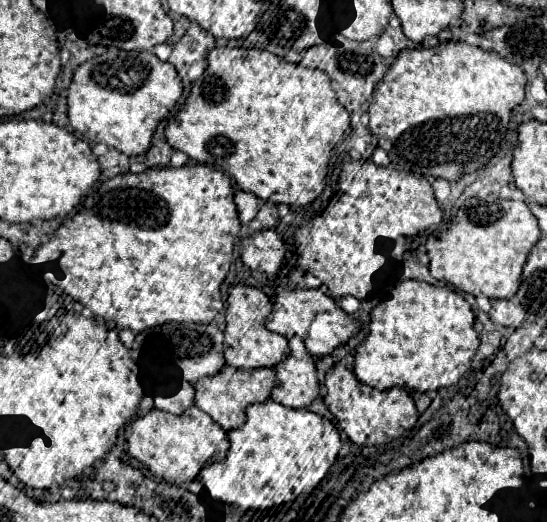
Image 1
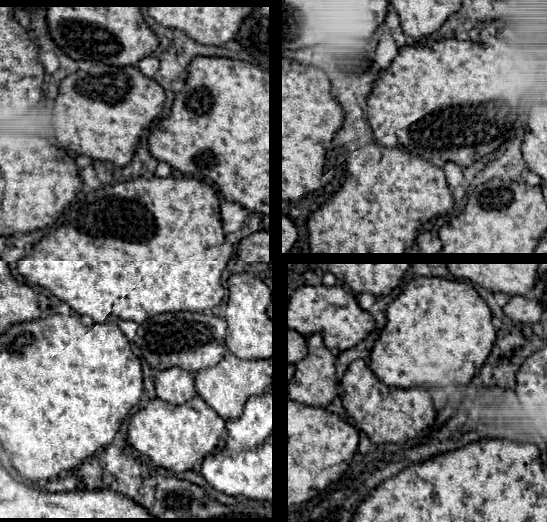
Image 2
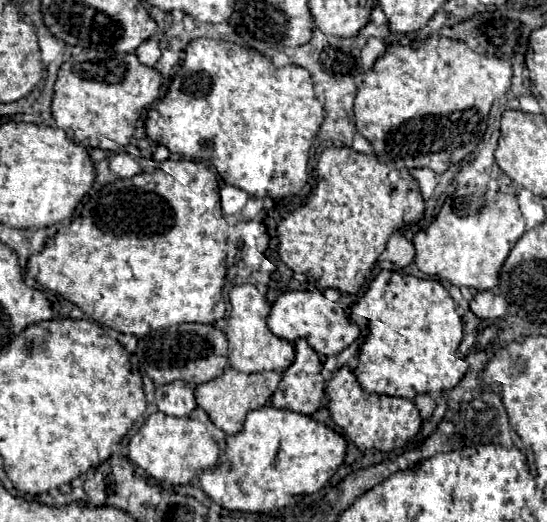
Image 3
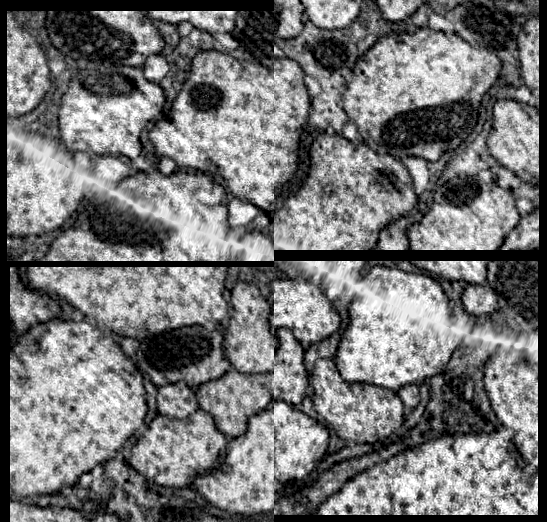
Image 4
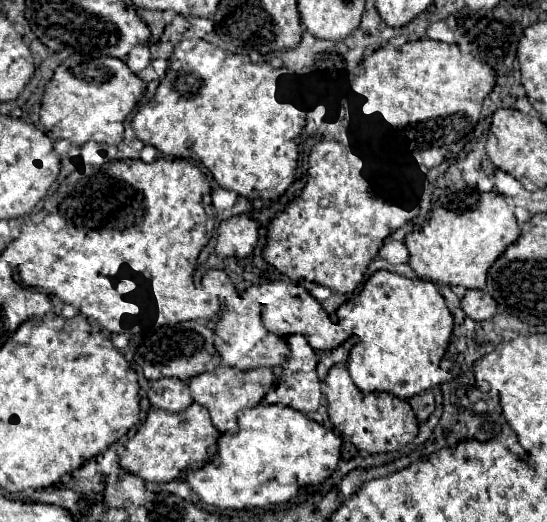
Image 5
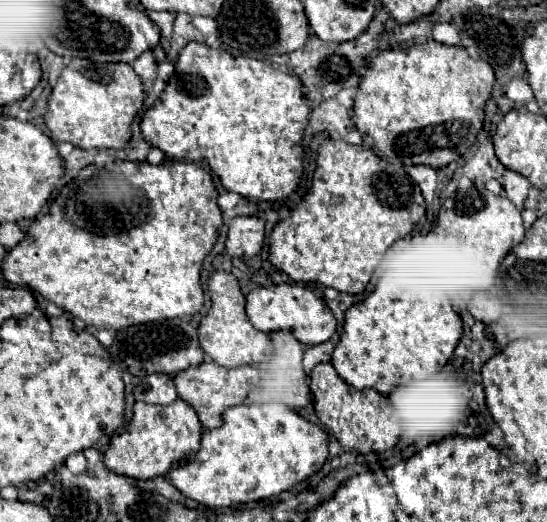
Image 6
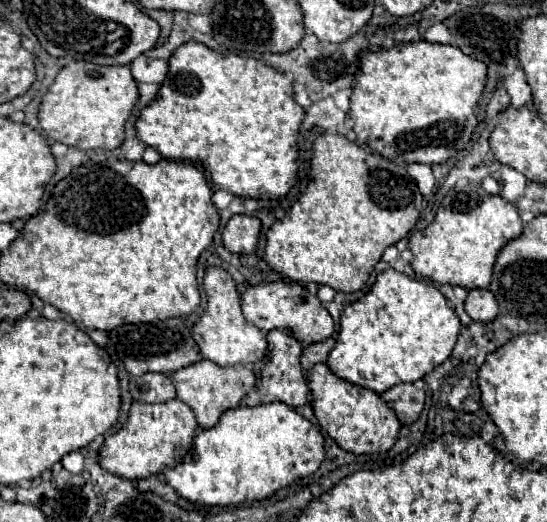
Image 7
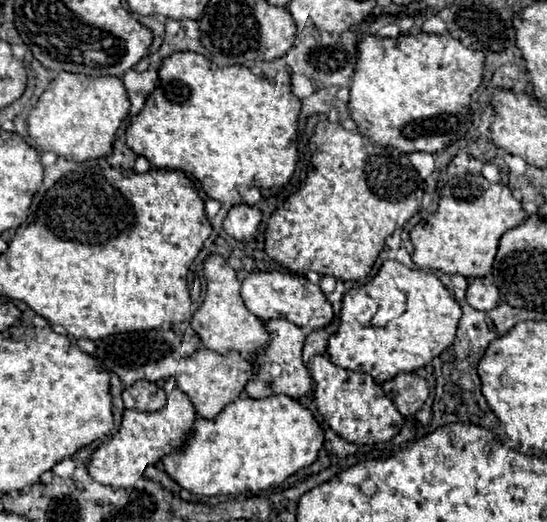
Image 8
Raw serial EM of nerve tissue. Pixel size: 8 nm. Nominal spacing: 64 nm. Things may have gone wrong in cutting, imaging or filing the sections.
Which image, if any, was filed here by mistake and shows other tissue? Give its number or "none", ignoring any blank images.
none

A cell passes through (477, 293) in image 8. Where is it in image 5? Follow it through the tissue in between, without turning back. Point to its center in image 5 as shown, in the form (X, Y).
(479, 305)

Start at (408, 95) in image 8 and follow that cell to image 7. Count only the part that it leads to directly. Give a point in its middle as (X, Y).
(417, 103)

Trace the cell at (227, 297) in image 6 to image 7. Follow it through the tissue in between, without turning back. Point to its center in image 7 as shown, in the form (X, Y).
(225, 336)

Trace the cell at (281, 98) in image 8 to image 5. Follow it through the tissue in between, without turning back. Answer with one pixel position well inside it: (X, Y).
(243, 119)

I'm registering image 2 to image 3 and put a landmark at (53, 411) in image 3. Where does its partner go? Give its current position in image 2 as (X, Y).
(49, 397)

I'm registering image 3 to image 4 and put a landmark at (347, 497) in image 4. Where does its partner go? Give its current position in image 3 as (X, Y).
(361, 508)

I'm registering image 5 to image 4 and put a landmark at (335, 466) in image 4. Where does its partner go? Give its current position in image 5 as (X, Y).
(351, 475)

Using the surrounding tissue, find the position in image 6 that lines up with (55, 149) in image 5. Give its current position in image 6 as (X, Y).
(66, 152)

